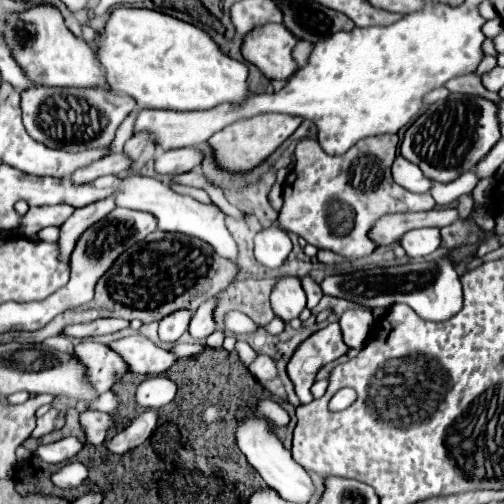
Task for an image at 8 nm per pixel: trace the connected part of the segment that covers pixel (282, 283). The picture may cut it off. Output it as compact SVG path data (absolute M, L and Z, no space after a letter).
M282 278L272 290L270 296L274 314L284 320L286 324L300 316L300 312L306 308L306 294L300 286L300 278Z

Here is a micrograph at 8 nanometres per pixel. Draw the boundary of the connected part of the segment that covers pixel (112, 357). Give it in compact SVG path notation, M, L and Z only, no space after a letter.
M86 340L80 342L74 350L78 360L86 366L88 380L98 392L110 390L116 382L124 378L124 374L130 372L128 362L106 344Z

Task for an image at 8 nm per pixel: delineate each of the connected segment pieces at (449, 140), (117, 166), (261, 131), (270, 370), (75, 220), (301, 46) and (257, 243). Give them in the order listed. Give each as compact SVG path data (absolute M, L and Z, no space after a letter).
M450 94L446 100L434 102L406 130L402 140L402 156L424 172L434 182L452 182L460 174L472 170L500 140L496 104L468 94Z
M108 154L92 164L88 168L78 168L78 172L72 172L68 178L72 178L72 184L86 184L88 180L96 180L106 174L120 174L128 168L128 158L124 154Z
M258 114L254 118L238 120L226 126L224 130L216 132L208 140L208 144L214 152L214 160L218 168L232 174L246 174L246 172L252 172L256 166L260 166L270 154L274 154L282 146L282 142L296 132L300 122L302 118L290 116L290 114Z
M260 354L260 356L248 366L248 370L252 372L252 376L254 376L258 382L270 382L270 380L276 380L276 378L278 378L276 362L274 362L270 356L264 356L264 354Z
M108 196L106 200L100 200L96 204L88 204L84 208L78 208L74 210L74 214L60 226L60 240L58 240L58 246L60 246L60 256L62 260L68 260L70 258L70 252L76 244L76 240L80 238L80 234L90 228L96 220L102 220L112 208L114 208L114 200L112 196Z
M298 40L296 48L294 48L294 58L296 58L296 62L298 62L298 68L302 68L302 66L306 64L310 50L312 50L312 44L306 44L306 42Z
M278 226L264 228L254 238L254 256L266 268L280 268L286 262L290 250L292 240Z

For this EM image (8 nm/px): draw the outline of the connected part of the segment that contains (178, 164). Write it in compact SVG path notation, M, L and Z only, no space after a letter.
M176 148L176 150L166 150L160 152L154 158L154 170L158 174L182 174L182 172L190 172L192 168L196 168L202 162L202 154L196 148Z

